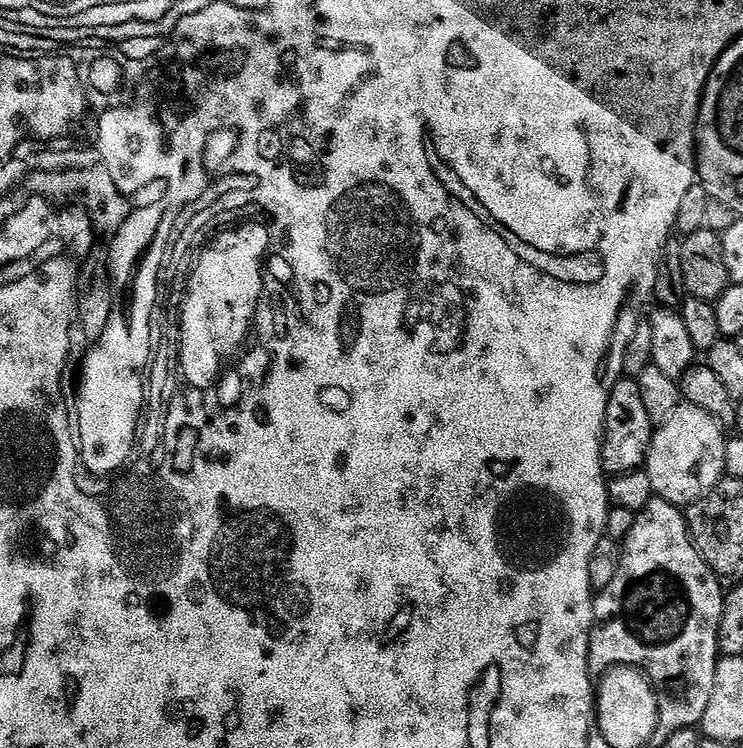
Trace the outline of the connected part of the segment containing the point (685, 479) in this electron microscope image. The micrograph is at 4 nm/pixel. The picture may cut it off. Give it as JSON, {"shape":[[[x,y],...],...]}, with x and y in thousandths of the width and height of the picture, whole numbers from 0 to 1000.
{"shape":[[[921,537],[914,545],[896,559],[894,567],[887,568],[879,576],[878,594],[872,598],[872,612],[869,616],[869,630],[878,656],[884,664],[911,676],[925,676],[934,672],[939,666],[945,666],[968,642],[976,640],[977,632],[977,579],[961,557],[950,548],[939,543]]]}

